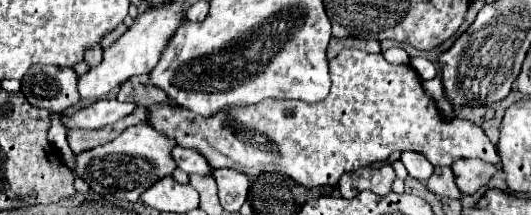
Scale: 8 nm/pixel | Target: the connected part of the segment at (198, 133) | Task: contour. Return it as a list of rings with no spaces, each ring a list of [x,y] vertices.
[[[343,49],[341,55],[337,55],[335,59],[329,61],[329,71],[331,77],[331,85],[329,95],[327,99],[319,101],[319,103],[303,103],[303,101],[293,101],[293,99],[265,99],[263,103],[257,103],[257,105],[247,105],[247,107],[227,107],[227,111],[217,111],[215,115],[209,115],[209,117],[203,117],[203,115],[191,115],[191,111],[183,111],[183,107],[179,107],[177,103],[157,103],[157,105],[151,105],[147,107],[149,111],[149,117],[143,121],[147,125],[155,125],[155,131],[159,131],[161,135],[167,135],[169,139],[175,139],[175,143],[179,147],[195,147],[205,159],[207,163],[211,163],[211,169],[221,169],[221,167],[231,167],[231,169],[237,169],[249,177],[255,177],[255,175],[261,175],[261,173],[269,173],[269,171],[277,171],[277,173],[283,173],[283,175],[289,175],[293,177],[299,185],[305,185],[305,187],[321,187],[321,185],[337,185],[339,183],[339,177],[345,173],[345,171],[355,171],[359,167],[365,167],[365,165],[371,165],[371,163],[377,163],[377,161],[387,161],[391,153],[395,151],[421,151],[435,167],[451,167],[451,163],[459,157],[479,157],[483,161],[489,161],[493,165],[499,163],[499,155],[497,155],[497,149],[495,145],[487,139],[485,131],[471,123],[471,121],[465,121],[465,119],[459,119],[455,117],[451,123],[443,121],[437,113],[437,107],[435,107],[435,101],[423,91],[421,87],[421,77],[415,73],[415,69],[411,65],[391,65],[385,61],[385,57],[381,53],[375,53],[375,55],[369,55],[369,53],[363,53],[359,49]]]

